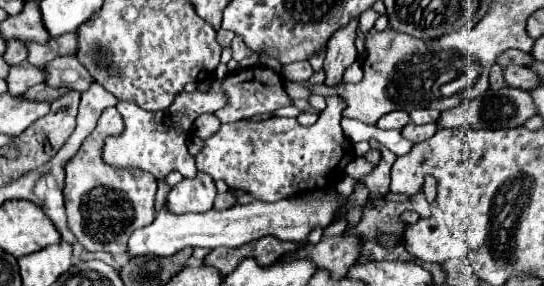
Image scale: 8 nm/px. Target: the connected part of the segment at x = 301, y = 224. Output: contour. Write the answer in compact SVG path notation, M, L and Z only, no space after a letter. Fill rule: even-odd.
M326 192L320 200L318 198L306 198L306 200L278 200L278 202L252 202L252 204L236 204L228 210L210 210L204 214L172 214L168 210L168 202L160 208L156 220L140 228L130 236L128 250L130 256L172 256L178 250L186 246L202 246L202 248L218 248L218 246L228 246L228 248L240 248L252 240L258 240L262 236L276 236L282 240L290 242L304 242L310 234L312 228L322 226L326 228L334 216L338 214L338 204Z

